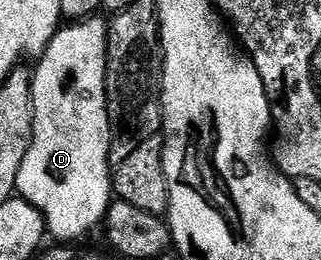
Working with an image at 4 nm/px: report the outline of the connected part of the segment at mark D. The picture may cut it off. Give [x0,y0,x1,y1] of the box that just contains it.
[16,16,114,244]

